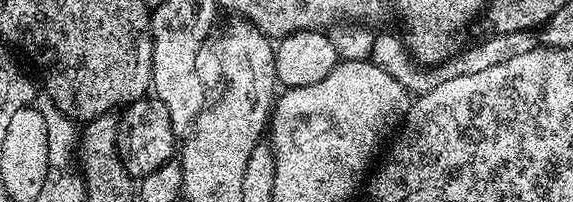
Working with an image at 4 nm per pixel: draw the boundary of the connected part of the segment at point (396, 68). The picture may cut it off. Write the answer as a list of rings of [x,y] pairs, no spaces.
[[[512,30],[511,32],[495,32],[487,35],[487,40],[468,49],[458,58],[451,57],[437,66],[423,66],[410,55],[401,35],[393,36],[390,32],[378,32],[372,42],[372,54],[370,61],[380,70],[388,70],[400,86],[404,86],[411,94],[421,94],[440,86],[440,82],[448,82],[448,78],[456,78],[464,74],[476,74],[479,70],[488,70],[500,62],[509,62],[512,58],[517,58],[519,54],[528,54],[528,50],[539,47],[540,36],[534,30]]]

